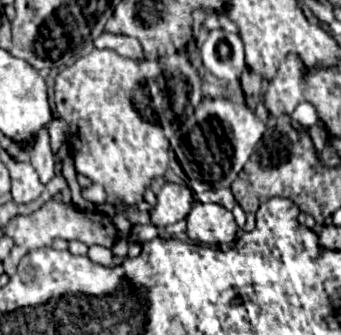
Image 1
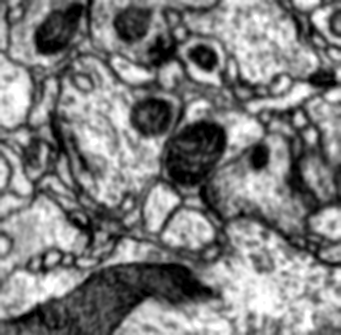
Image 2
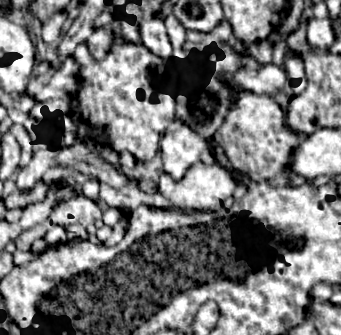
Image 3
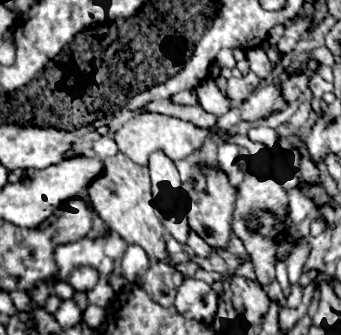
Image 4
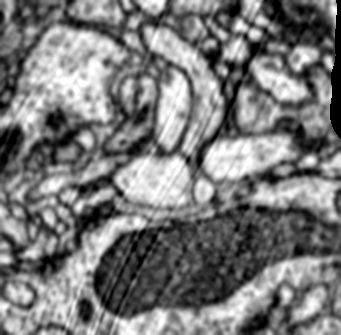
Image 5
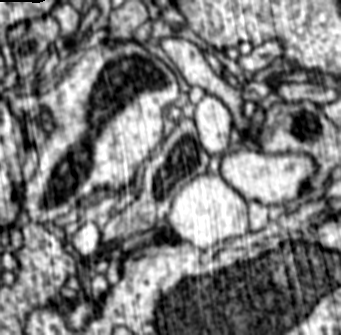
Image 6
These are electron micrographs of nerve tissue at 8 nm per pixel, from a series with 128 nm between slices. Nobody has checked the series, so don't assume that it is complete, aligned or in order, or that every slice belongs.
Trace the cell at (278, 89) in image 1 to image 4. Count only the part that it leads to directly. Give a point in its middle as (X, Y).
(16, 259)

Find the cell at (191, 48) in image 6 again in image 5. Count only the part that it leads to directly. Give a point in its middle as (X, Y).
(208, 112)

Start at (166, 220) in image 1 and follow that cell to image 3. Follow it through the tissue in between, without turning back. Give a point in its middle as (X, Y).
(181, 147)

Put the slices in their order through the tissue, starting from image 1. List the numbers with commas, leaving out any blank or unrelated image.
1, 2, 3, 4, 5, 6

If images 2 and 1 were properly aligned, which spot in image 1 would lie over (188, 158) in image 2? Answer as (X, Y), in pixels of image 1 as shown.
(201, 152)

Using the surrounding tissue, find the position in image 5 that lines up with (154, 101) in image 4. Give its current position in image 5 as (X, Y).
(148, 216)

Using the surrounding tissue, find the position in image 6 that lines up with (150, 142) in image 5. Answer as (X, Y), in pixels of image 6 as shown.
(197, 168)

